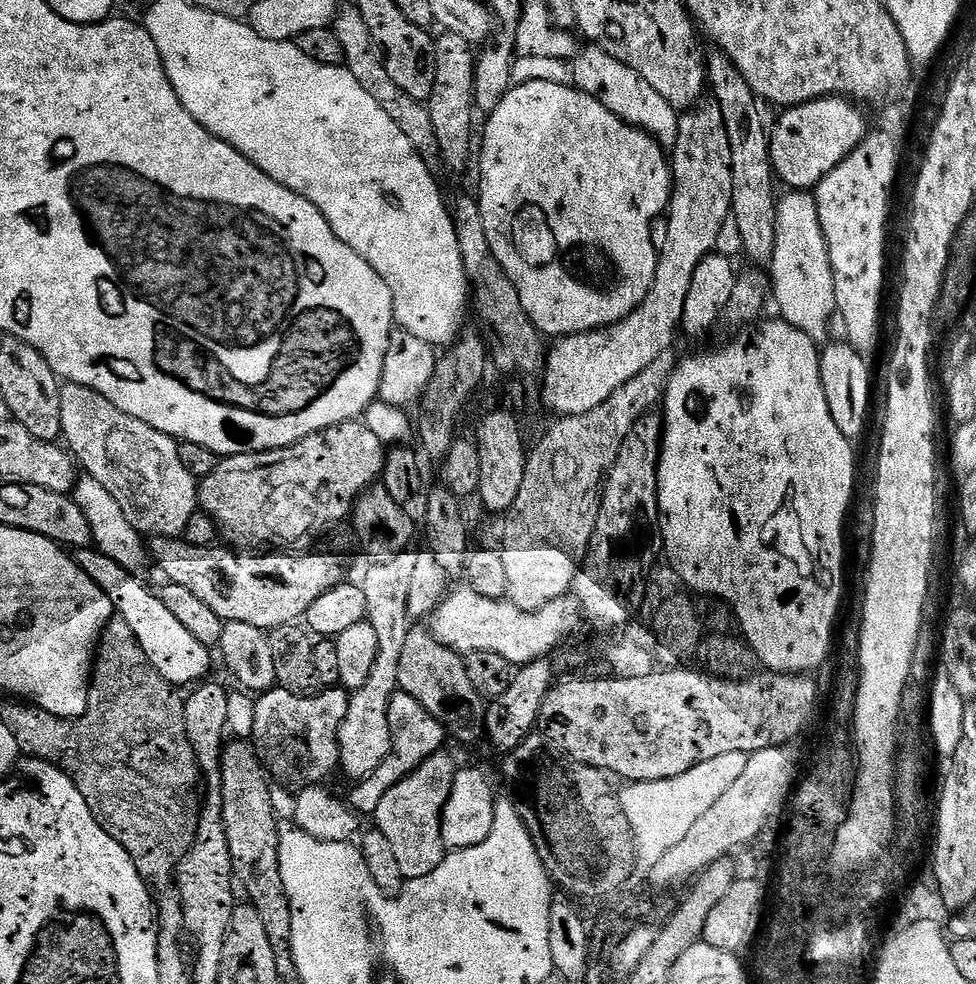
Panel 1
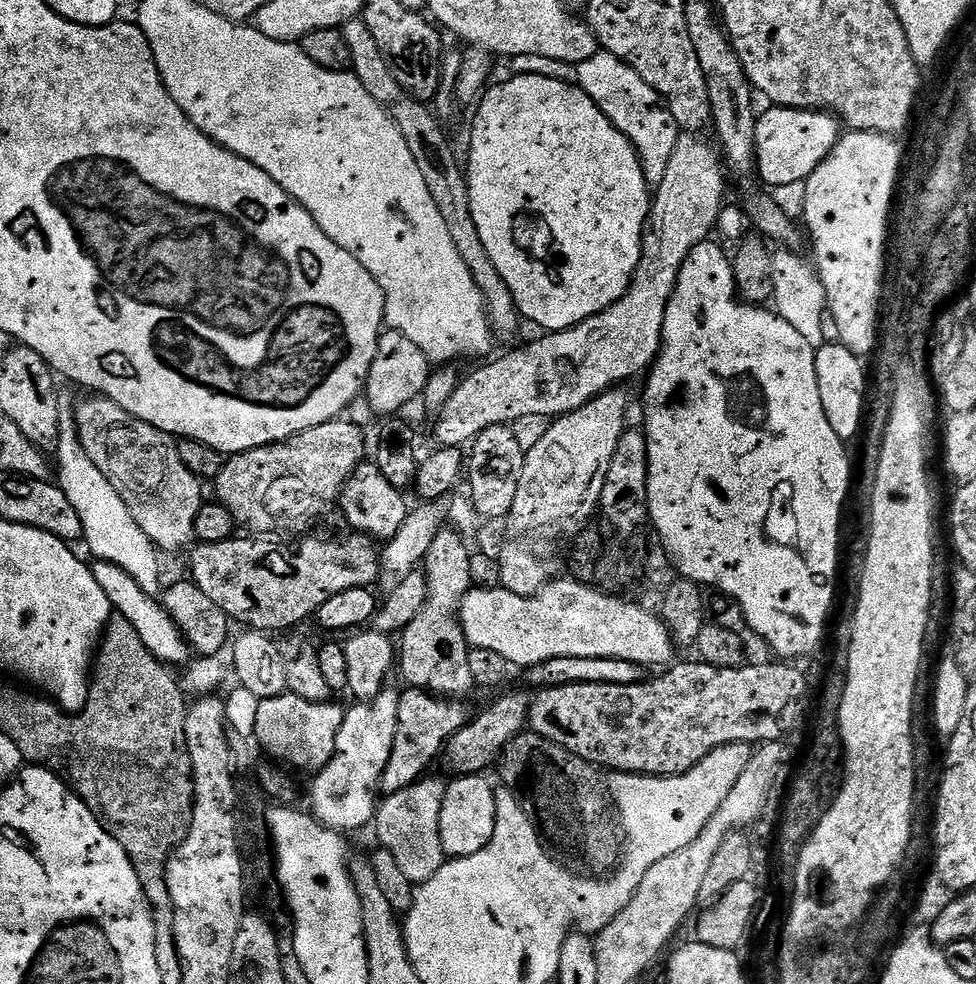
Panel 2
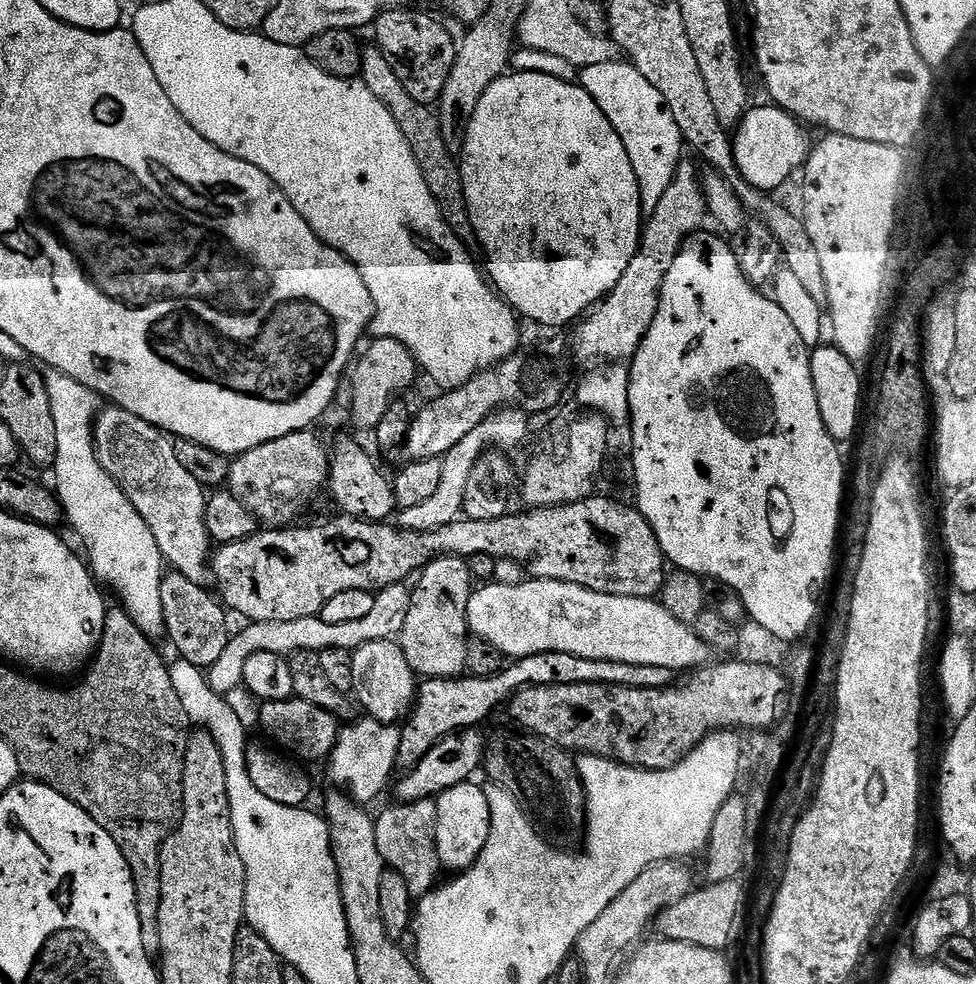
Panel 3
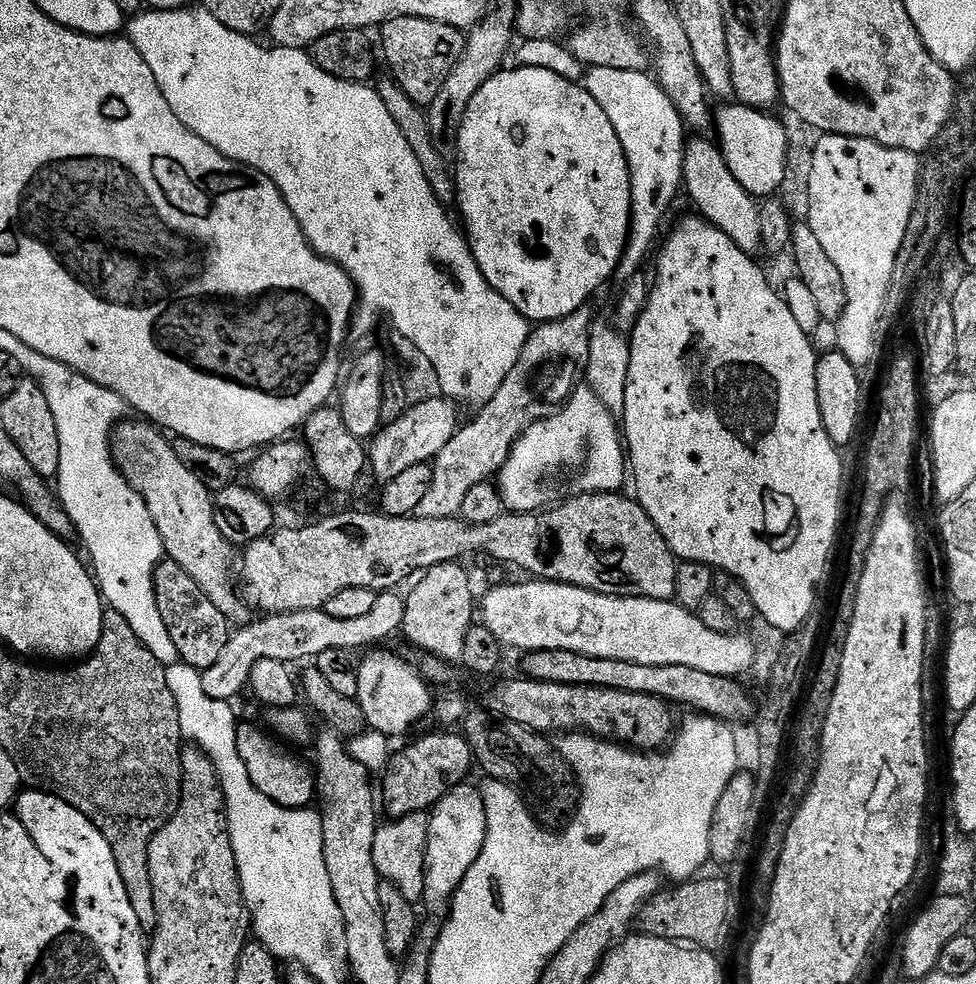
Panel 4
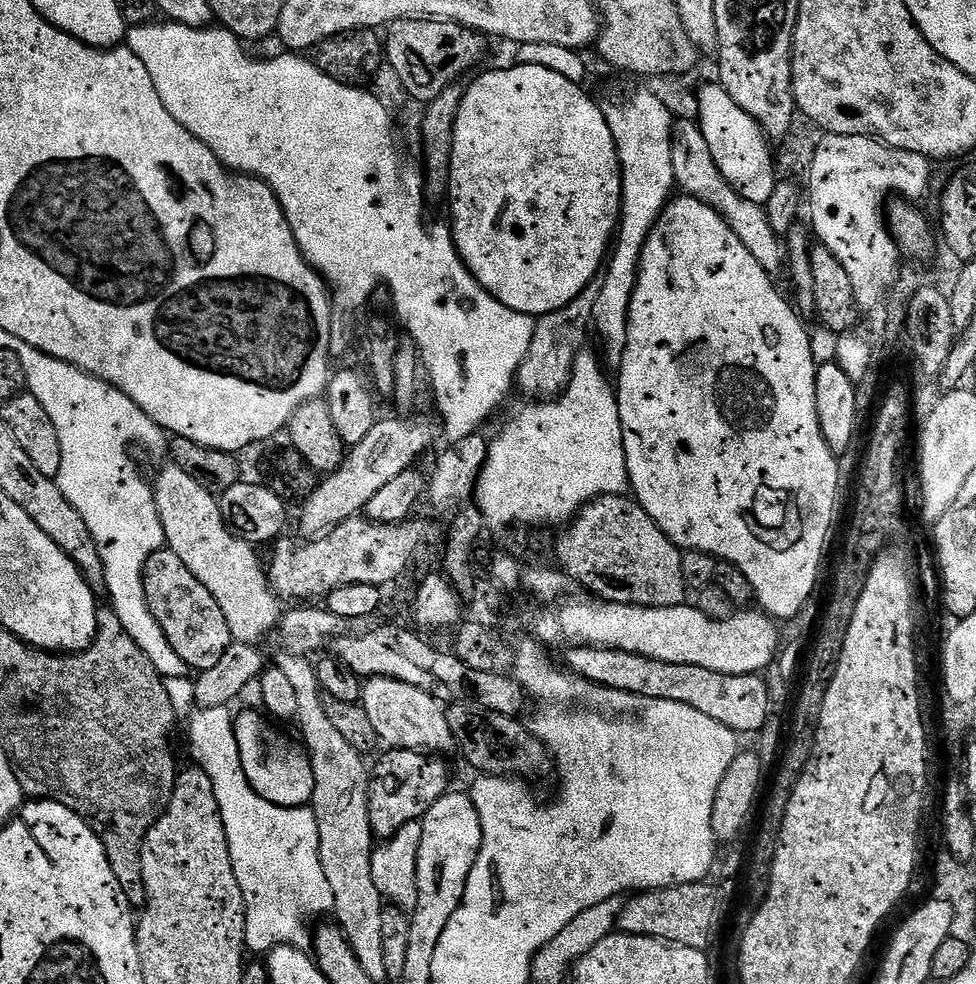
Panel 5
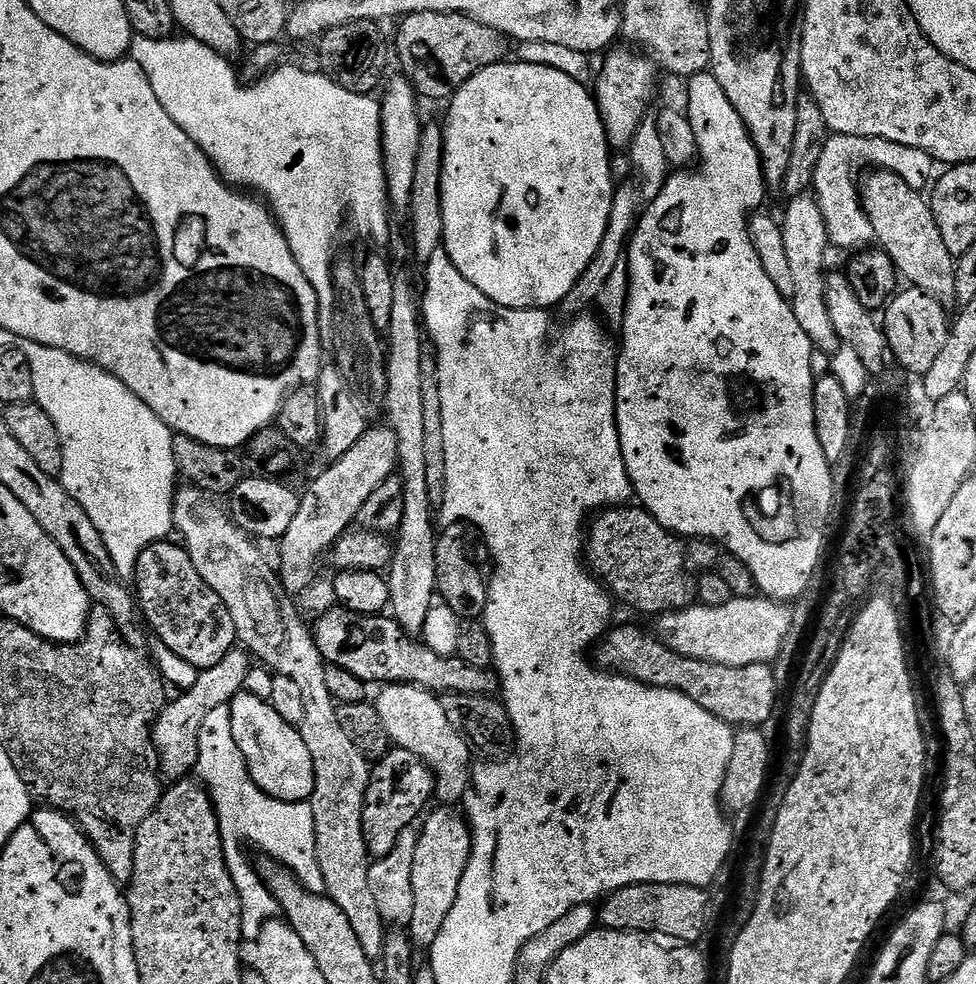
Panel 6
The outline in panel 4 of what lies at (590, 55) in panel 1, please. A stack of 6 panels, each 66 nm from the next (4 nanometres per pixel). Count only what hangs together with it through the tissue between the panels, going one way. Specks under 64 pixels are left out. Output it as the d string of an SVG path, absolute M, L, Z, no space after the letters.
M588 68L582 83L590 98L606 110L606 118L610 118L610 126L614 126L614 134L618 134L618 142L622 142L622 150L630 166L632 228L628 231L628 245L624 247L615 275L617 281L627 282L637 279L641 273L640 267L651 254L652 247L653 252L657 247L656 235L676 195L681 195L686 143L684 119L678 114L674 102L670 102L668 95L660 89L659 80L647 71Z

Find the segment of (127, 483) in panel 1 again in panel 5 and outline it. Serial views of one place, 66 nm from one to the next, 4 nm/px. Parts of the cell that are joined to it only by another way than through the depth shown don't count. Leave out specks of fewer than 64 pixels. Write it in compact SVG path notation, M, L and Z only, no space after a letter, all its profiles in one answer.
M169 463L154 480L156 505L162 518L166 546L190 569L190 574L214 594L214 602L222 609L230 634L238 644L261 643L263 636L275 633L286 608L268 581L265 561L255 547L239 540L222 518L219 499L206 491L186 470Z

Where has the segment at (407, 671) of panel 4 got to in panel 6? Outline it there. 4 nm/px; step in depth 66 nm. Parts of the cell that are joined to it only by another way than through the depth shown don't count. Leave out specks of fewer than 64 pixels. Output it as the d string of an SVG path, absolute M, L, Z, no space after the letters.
M389 684L387 686L381 687L379 689L380 693L377 694L377 696L374 696L374 703L376 706L376 709L378 710L378 718L382 718L382 726L386 730L386 734L388 735L389 741L395 747L401 748L402 750L410 750L410 754L418 754L418 758L422 758L422 762L425 764L426 767L430 771L432 771L432 779L436 782L436 790L434 793L435 799L439 801L441 805L444 806L456 806L469 795L471 786L472 786L472 770L474 767L474 759L472 760L472 756L474 757L473 749L467 744L466 741L460 737L458 734L458 730L454 730L454 726L450 726L450 718L446 718L446 710L444 709L444 701L441 699L439 695L435 692L427 692L425 688L419 687L414 684Z

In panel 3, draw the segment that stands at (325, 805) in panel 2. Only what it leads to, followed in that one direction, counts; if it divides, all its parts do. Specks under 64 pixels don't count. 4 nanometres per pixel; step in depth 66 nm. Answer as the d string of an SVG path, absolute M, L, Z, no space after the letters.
M363 718L357 724L348 724L339 729L336 738L336 747L332 749L328 764L328 776L336 783L336 786L343 786L351 795L357 804L361 806L372 806L372 803L383 794L389 791L390 785L393 783L394 775L392 771L397 771L398 765L398 746L400 745L400 728L396 724L383 724L380 720L371 718Z

